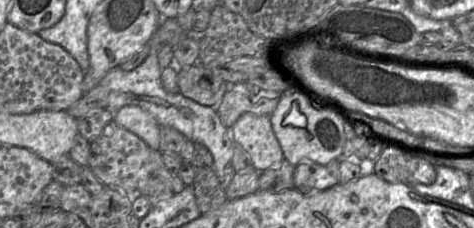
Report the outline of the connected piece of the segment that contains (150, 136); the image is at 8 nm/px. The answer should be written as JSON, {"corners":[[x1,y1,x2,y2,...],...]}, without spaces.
{"corners":[[139,106,122,107,114,116,114,122,141,138,152,150,159,150,161,126]]}

